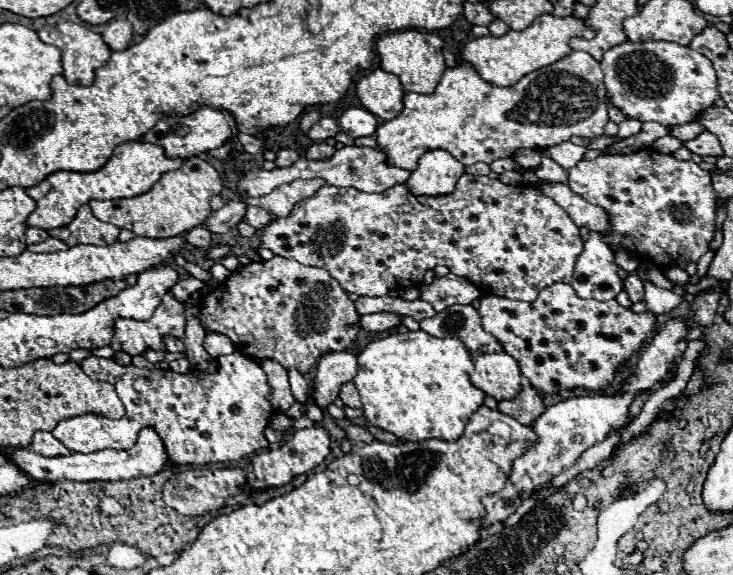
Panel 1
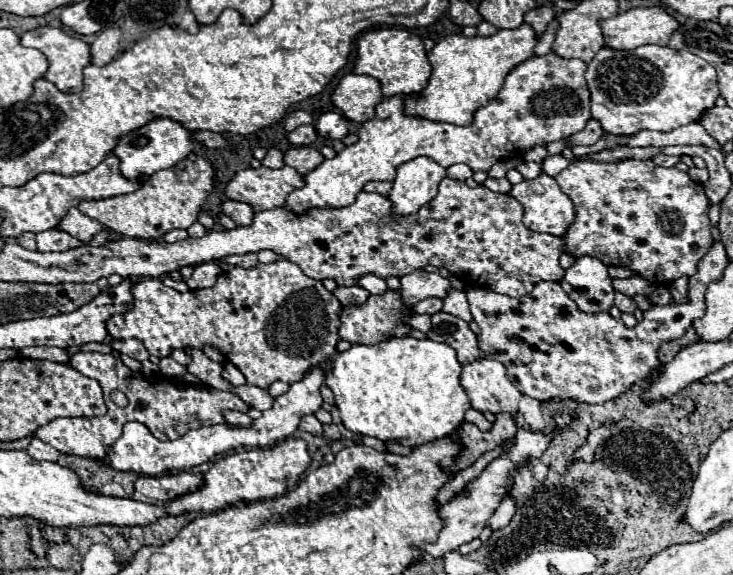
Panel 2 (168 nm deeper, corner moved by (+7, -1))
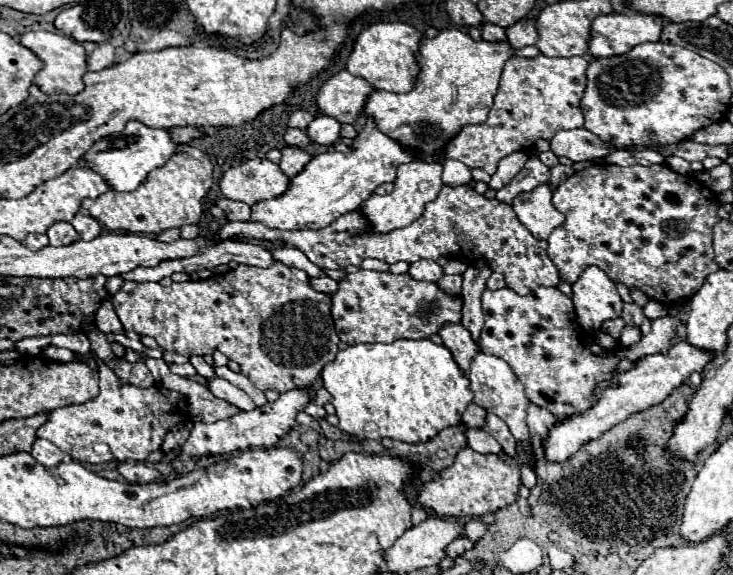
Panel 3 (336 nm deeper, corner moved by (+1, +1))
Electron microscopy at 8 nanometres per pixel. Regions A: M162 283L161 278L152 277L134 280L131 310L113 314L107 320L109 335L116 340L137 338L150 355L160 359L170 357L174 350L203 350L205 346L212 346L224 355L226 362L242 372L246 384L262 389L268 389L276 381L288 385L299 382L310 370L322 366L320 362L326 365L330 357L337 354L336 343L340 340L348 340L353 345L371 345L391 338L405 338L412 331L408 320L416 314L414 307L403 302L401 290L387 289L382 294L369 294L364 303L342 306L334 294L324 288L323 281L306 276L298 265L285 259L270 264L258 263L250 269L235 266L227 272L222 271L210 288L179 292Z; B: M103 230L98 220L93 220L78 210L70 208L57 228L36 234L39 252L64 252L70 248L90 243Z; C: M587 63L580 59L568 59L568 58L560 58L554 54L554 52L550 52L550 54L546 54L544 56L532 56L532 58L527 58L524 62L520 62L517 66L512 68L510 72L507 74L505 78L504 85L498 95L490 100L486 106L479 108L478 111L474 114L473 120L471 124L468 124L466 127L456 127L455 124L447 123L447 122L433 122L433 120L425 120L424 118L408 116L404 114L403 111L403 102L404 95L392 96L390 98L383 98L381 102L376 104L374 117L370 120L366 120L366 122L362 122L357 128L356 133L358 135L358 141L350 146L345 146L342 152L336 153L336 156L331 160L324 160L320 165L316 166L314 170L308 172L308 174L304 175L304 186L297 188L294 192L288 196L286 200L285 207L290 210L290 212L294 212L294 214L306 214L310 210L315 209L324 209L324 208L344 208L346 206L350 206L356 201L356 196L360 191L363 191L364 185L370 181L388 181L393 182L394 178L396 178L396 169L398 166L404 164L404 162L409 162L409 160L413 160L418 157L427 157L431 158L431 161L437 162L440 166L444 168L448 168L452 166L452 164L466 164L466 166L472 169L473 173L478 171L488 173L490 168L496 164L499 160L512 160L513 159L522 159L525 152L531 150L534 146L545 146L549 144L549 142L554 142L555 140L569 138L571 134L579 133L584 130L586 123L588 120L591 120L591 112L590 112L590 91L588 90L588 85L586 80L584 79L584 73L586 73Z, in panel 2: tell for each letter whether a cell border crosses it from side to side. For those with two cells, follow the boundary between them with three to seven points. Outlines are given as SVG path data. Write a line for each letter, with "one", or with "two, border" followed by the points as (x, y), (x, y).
A: two, border (342, 306), (338, 315), (339, 325), (337, 327), (337, 334), (341, 339)
B: two, border (57, 228), (67, 231), (84, 243)
C: one

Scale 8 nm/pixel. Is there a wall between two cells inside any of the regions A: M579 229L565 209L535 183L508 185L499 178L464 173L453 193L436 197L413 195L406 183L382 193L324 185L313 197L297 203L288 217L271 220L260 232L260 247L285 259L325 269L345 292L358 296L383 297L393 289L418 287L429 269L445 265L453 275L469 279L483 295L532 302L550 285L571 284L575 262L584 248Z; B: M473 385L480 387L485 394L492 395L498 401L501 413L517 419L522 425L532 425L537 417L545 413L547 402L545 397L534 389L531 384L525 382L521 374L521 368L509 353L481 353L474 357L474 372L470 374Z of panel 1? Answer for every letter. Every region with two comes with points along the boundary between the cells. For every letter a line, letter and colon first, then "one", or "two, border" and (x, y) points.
A: one
B: two, border (523, 382), (513, 396), (502, 398), (498, 401)

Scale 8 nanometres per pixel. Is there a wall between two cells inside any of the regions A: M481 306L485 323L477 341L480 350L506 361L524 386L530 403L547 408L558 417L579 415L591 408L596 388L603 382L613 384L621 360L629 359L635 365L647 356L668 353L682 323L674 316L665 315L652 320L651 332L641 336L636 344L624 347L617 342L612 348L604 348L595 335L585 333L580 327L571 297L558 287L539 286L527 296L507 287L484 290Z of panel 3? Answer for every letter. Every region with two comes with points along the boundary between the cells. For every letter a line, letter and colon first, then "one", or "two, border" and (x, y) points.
A: one

